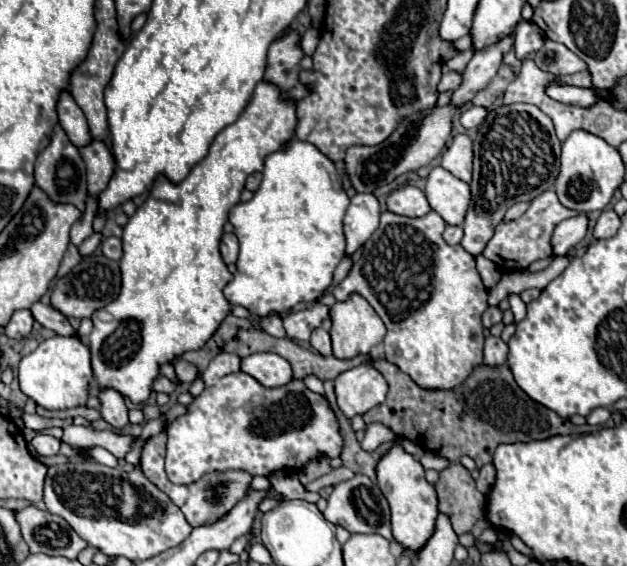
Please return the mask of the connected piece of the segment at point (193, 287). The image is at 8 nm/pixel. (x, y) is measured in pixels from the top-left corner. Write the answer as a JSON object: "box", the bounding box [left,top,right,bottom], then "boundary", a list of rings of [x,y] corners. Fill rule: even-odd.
{"box":[88,81,296,403],"boundary":[[[260,81],[244,113],[216,135],[208,155],[188,173],[184,181],[172,183],[164,175],[154,181],[148,199],[136,209],[124,227],[124,257],[120,261],[122,291],[118,299],[92,315],[94,329],[88,341],[92,353],[92,371],[96,377],[92,383],[94,395],[96,387],[112,383],[116,391],[120,391],[124,397],[130,397],[134,403],[148,401],[152,393],[152,381],[158,377],[158,365],[170,363],[184,351],[200,349],[212,337],[212,331],[216,331],[220,319],[230,313],[230,303],[222,295],[224,285],[232,281],[232,273],[224,265],[218,251],[222,227],[228,221],[230,207],[240,201],[246,177],[254,171],[262,171],[264,159],[270,153],[284,149],[294,139],[296,123],[296,101],[282,97],[278,85]]]}

